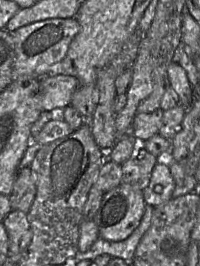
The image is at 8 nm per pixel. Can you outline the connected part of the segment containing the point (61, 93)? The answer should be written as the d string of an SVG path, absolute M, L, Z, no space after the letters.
M49 74L40 79L41 105L43 111L65 108L71 104L78 80L70 75Z

